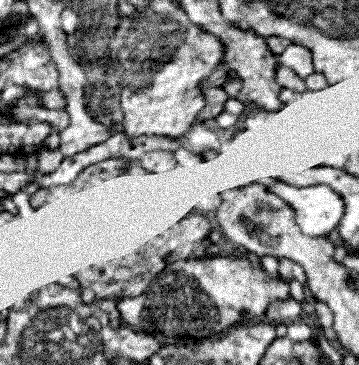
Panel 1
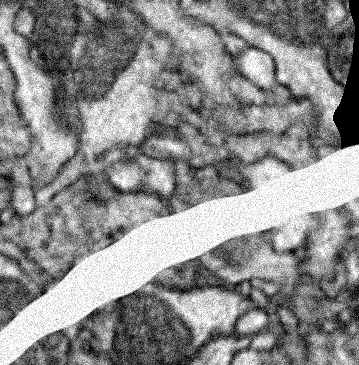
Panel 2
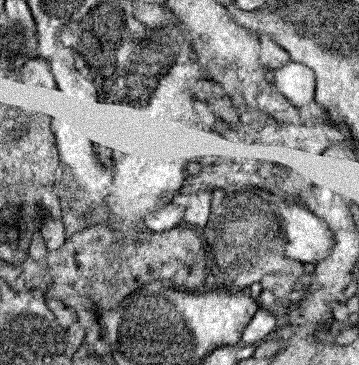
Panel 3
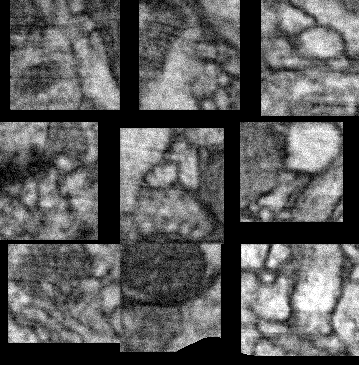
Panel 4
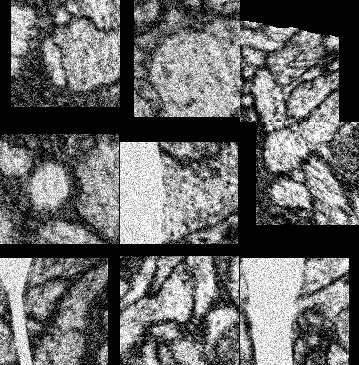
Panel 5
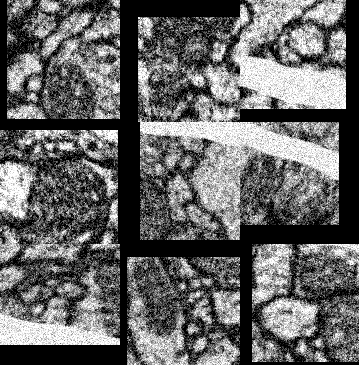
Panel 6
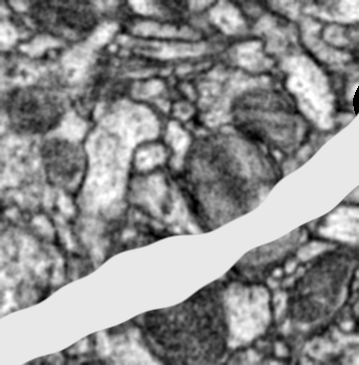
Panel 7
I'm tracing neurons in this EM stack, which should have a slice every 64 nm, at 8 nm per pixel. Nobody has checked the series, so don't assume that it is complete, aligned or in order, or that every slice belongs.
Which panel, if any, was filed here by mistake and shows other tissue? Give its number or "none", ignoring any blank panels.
5

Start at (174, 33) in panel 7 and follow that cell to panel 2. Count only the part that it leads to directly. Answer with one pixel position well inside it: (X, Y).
(93, 4)

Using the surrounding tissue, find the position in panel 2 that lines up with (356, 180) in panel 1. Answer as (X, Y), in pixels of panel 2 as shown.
(298, 144)

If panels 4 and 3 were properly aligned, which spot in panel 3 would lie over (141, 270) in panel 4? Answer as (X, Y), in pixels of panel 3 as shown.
(135, 340)

